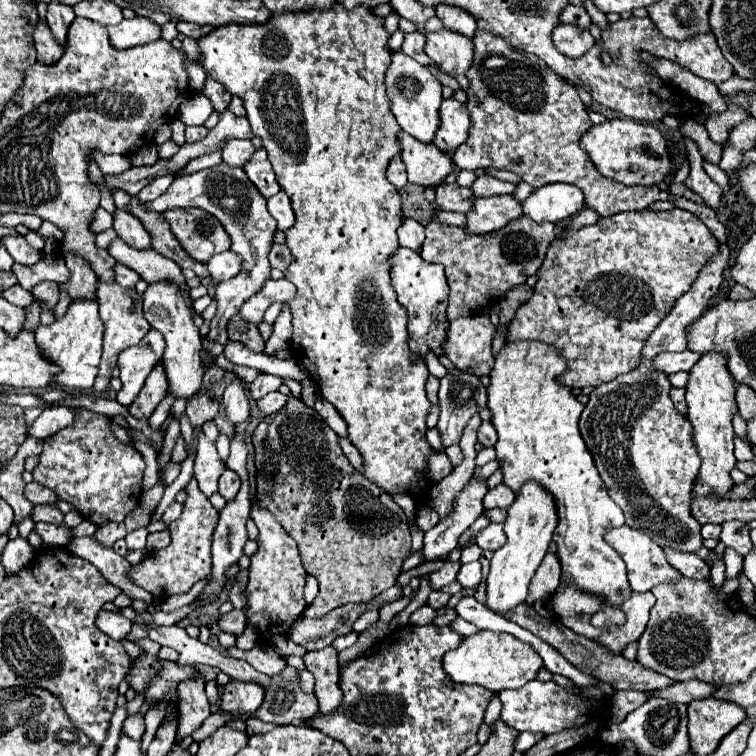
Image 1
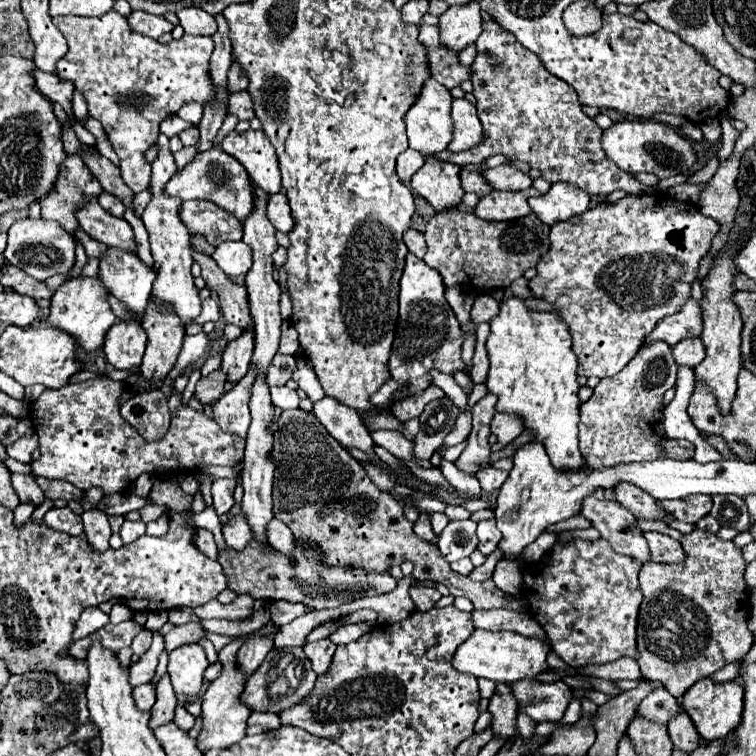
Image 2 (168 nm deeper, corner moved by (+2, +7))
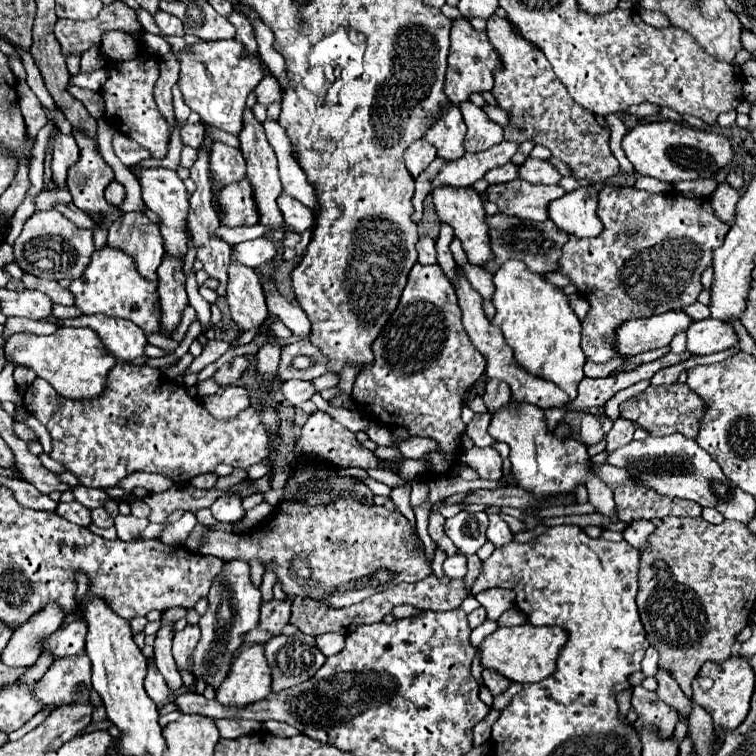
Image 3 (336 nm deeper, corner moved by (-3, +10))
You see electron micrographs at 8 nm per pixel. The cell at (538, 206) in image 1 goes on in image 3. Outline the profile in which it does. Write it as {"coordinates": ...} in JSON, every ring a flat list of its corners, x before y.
{"coordinates":[[578,188,564,194,556,202,550,202,550,220,566,234,576,238,594,238,602,232,602,222,596,216,598,208,598,188]]}

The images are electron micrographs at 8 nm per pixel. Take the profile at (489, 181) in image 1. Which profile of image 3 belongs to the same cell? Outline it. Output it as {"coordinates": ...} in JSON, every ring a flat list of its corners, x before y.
{"coordinates":[[528,158,522,164,520,178,528,180,530,184,558,184,562,176,560,176,560,172,548,160]]}

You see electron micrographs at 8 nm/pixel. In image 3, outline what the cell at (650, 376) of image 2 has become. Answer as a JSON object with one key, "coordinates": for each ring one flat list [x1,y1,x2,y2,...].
{"coordinates":[[586,414,582,420,582,442,594,446,602,440,602,420,604,414]]}

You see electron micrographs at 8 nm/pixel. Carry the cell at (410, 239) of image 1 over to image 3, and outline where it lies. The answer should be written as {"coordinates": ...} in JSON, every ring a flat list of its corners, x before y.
{"coordinates":[[424,236,418,240,416,244,418,250,418,262,420,264,436,264,436,248,434,248,434,240]]}

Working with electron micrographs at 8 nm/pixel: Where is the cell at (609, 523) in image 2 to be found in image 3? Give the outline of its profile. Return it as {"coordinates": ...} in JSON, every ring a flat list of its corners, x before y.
{"coordinates":[[588,478,586,480,586,490,588,490,588,500,600,514,614,514,614,496,612,488,602,482,600,478]]}

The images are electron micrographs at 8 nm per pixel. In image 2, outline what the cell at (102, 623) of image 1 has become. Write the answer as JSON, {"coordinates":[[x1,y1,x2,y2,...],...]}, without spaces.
{"coordinates":[[87,607,83,611,83,615,81,615,81,619,77,621,77,627,75,627,75,633,73,633,73,641,91,635,93,631,105,627,107,623,109,623,109,615,107,613,103,613,99,607]]}

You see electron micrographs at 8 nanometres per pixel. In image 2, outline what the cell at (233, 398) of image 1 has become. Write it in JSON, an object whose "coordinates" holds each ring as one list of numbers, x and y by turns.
{"coordinates":[[253,331,243,333,239,339,235,339,225,347,221,357,221,369,227,373,227,379,231,383,237,383,247,375,253,349,255,349]]}

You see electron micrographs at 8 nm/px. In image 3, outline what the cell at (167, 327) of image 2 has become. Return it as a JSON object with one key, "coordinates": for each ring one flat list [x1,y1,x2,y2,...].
{"coordinates":[[166,256,158,266,158,292,162,306,162,334,168,336,180,322,182,310,188,306,188,296,184,290,184,258]]}

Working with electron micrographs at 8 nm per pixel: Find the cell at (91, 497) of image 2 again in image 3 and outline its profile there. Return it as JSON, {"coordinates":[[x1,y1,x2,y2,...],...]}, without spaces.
{"coordinates":[[136,472,136,474,130,474,126,476,122,482,120,482,120,488,124,490,134,490,136,486,144,486,150,494,158,494,158,492,166,492,170,490,174,482,162,474,146,474,146,472]]}

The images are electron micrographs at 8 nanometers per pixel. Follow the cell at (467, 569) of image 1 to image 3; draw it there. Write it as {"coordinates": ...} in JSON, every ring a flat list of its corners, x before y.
{"coordinates":[[456,554,444,560,444,574,448,578,464,578,466,576,466,556]]}

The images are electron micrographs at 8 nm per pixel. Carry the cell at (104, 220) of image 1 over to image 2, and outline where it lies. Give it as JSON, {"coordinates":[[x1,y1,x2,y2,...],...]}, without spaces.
{"coordinates":[[76,241,76,263,73,267,73,273,69,275,69,279,77,278,87,263,88,257,85,253,85,249,80,241]]}

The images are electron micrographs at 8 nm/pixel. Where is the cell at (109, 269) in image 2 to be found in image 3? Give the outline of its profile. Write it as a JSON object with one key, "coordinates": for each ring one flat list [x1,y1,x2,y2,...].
{"coordinates":[[130,212,114,220,108,234,108,246,134,256,136,268,146,280,156,280,156,268,164,258,164,240,160,230,146,214]]}

